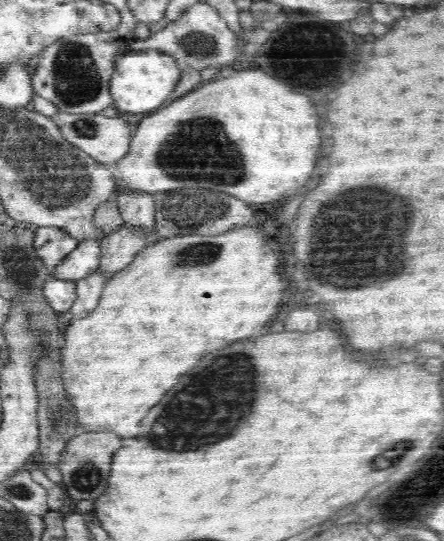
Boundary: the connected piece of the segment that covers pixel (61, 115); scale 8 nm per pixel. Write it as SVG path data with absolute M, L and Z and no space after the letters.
M60 110L51 118L60 127L64 140L92 156L93 160L105 164L111 169L130 152L134 128L128 128L128 124L122 118L110 118L101 113L94 114L92 112L73 115Z

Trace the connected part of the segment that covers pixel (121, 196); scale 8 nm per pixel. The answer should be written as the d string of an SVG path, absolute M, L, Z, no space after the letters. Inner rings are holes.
M124 190L115 193L115 200L126 226L156 231L156 206L153 194Z

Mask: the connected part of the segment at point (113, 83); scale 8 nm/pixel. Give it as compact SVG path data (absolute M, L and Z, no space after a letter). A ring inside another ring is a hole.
M126 50L125 54L115 59L115 68L110 79L110 94L113 107L122 112L156 111L161 108L165 100L173 94L178 80L180 80L180 61L172 55L162 51L132 51Z

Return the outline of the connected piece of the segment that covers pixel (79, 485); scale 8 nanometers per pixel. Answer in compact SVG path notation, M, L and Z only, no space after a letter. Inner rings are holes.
M87 432L72 437L68 446L61 452L59 470L62 474L61 486L64 492L90 504L96 497L104 494L111 469L112 455L122 448L122 438L114 432Z

